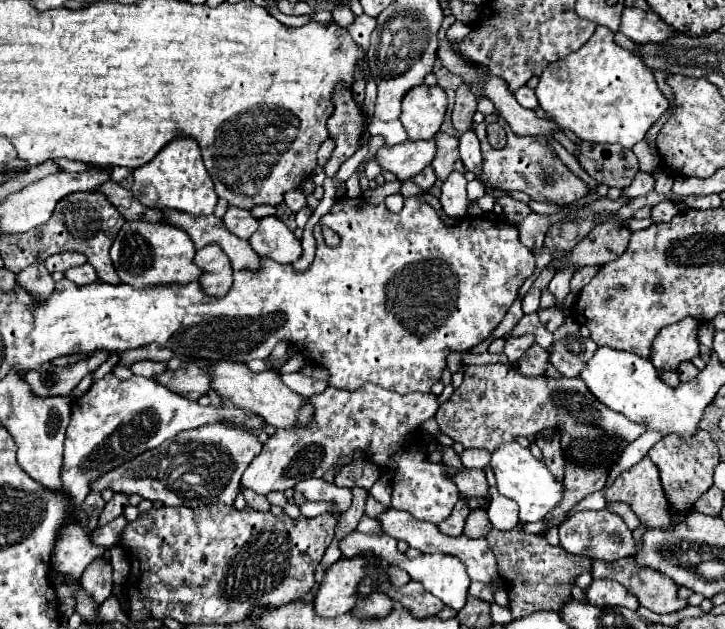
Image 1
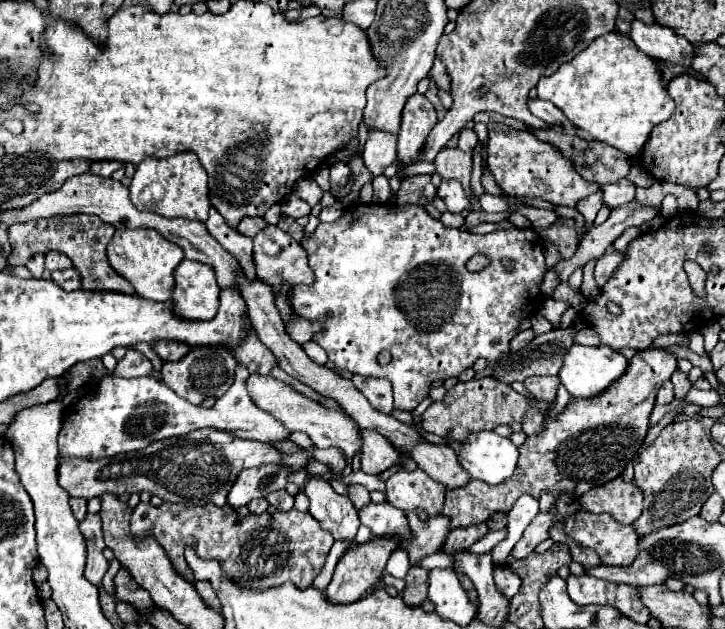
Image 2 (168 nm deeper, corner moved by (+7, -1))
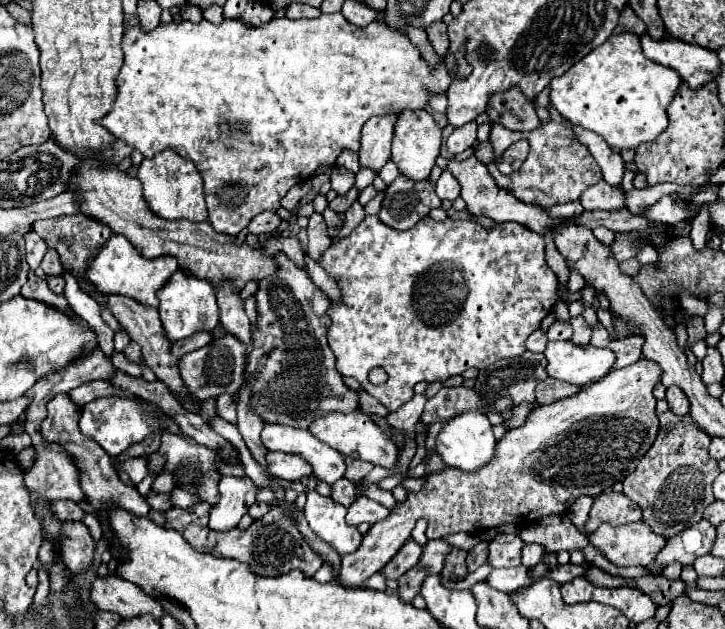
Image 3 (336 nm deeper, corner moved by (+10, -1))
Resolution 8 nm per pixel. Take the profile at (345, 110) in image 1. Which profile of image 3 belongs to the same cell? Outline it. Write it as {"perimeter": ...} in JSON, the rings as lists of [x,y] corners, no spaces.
{"perimeter":[[[333,168],[333,174],[331,174],[331,188],[337,192],[337,194],[345,194],[355,182],[355,174],[347,168]]]}

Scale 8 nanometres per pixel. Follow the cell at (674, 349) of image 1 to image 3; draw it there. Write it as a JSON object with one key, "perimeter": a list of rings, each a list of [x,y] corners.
{"perimeter":[[[641,358],[625,368],[609,372],[609,376],[603,376],[597,384],[585,386],[569,398],[557,400],[547,406],[537,406],[523,426],[509,430],[497,442],[497,458],[493,458],[493,464],[481,468],[481,472],[469,474],[457,468],[445,468],[433,476],[427,476],[425,492],[407,496],[403,504],[397,504],[393,508],[393,516],[389,516],[389,520],[381,520],[371,526],[355,552],[341,558],[339,584],[349,588],[363,586],[369,576],[379,572],[397,554],[397,550],[411,536],[411,530],[419,518],[425,518],[429,522],[427,538],[433,540],[457,532],[481,532],[487,528],[497,528],[501,524],[529,526],[541,516],[567,512],[571,504],[583,494],[597,496],[603,492],[611,492],[611,486],[633,472],[641,456],[645,456],[655,440],[659,420],[655,414],[657,400],[651,390],[659,380],[661,368],[653,364],[653,360]]]}

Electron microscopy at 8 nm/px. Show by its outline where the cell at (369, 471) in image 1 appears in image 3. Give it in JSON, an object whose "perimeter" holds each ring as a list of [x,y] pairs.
{"perimeter":[[[409,538],[409,540],[401,546],[401,550],[389,560],[389,564],[387,564],[381,572],[383,572],[387,578],[397,580],[397,578],[401,578],[407,570],[411,570],[411,568],[419,562],[421,554],[423,554],[423,546],[421,546],[419,542],[415,542],[413,538]]]}

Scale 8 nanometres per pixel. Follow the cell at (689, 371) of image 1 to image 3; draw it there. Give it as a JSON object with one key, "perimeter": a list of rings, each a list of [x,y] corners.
{"perimeter":[[[669,386],[667,388],[667,396],[665,396],[667,404],[671,406],[671,412],[677,416],[685,416],[689,412],[689,400],[685,396],[685,392],[679,386]]]}

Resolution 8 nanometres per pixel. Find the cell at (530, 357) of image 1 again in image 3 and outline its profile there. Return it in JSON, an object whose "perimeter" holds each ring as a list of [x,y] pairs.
{"perimeter":[[[547,378],[547,380],[543,380],[543,382],[537,384],[537,388],[535,388],[535,400],[537,400],[537,404],[553,404],[553,402],[557,402],[561,398],[573,396],[579,390],[581,388],[573,388],[571,384],[565,384],[561,380]]]}

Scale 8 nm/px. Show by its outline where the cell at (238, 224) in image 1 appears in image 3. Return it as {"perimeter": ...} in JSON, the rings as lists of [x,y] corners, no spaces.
{"perimeter":[[[261,212],[259,216],[255,216],[249,222],[247,230],[249,230],[249,234],[259,236],[259,234],[265,234],[265,232],[273,232],[279,226],[279,222],[281,222],[281,218],[275,212]]]}

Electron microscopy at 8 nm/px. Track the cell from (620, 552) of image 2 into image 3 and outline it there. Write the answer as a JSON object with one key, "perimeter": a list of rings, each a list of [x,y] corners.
{"perimeter":[[[645,522],[615,528],[601,524],[587,538],[615,566],[649,566],[653,556],[665,546],[665,538],[657,536]]]}

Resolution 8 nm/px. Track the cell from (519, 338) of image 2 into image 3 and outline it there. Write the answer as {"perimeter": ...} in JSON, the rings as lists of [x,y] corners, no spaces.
{"perimeter":[[[537,330],[529,336],[529,340],[525,340],[525,348],[531,350],[531,352],[543,352],[545,350],[545,344],[547,344],[547,338],[545,338],[545,332],[543,330]]]}

